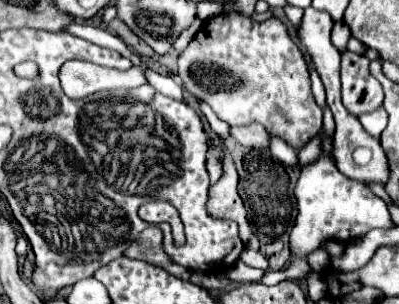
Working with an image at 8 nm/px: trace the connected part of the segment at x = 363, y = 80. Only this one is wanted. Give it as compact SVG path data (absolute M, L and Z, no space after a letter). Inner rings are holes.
M345 50L341 54L341 96L343 106L359 116L383 104L383 86L369 72L371 60Z

